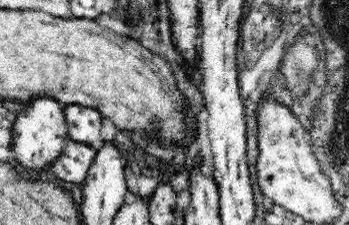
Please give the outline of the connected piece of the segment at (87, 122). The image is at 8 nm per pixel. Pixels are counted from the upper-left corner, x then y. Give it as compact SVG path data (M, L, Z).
M70 104L64 106L64 115L69 140L88 146L100 144L103 116L97 109Z

